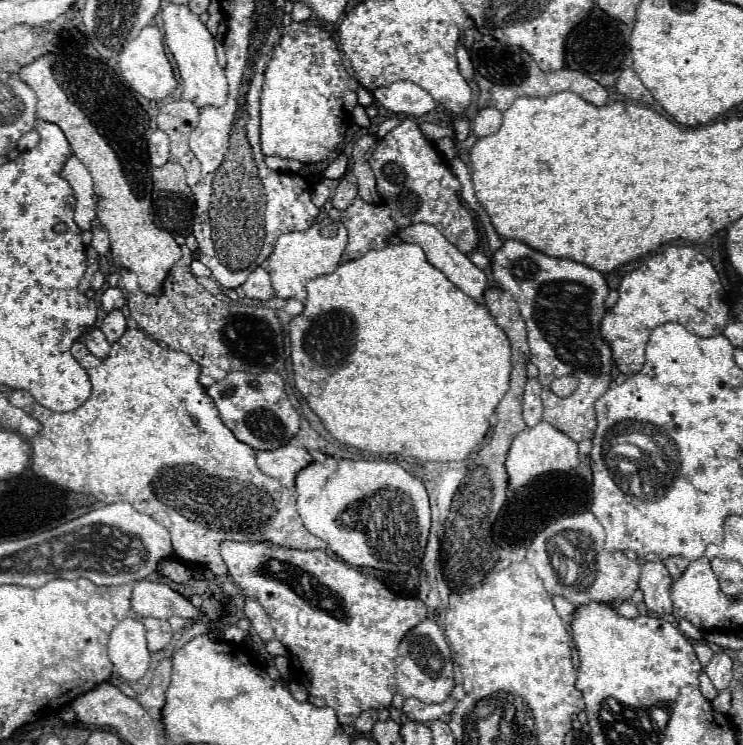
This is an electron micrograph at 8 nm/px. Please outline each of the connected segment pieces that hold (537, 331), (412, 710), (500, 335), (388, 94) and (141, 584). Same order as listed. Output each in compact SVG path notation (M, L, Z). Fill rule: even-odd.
M521 240L503 242L493 254L491 274L497 284L517 300L519 312L527 324L531 348L529 360L539 368L537 378L543 384L543 420L575 442L593 438L597 426L593 404L607 392L613 368L611 346L599 334L599 324L605 314L603 302L609 294L603 274L575 260L547 256ZM565 374L575 376L577 386L571 396L559 398L547 388L555 378Z
M405 698L403 712L409 720L431 722L431 720L439 720L439 718L451 714L455 708L455 702L457 702L455 698L449 698L447 702L441 702L441 704L425 704L417 698Z
M393 244L379 250L369 250L357 260L349 260L337 266L335 272L317 276L305 284L305 300L289 298L285 312L295 316L289 322L289 340L291 340L291 362L293 362L293 376L297 390L305 396L309 406L315 414L323 420L325 428L343 444L355 446L359 450L367 450L373 454L401 454L413 456L423 462L451 462L451 460L465 460L469 452L485 438L491 416L503 394L509 390L509 374L511 374L511 344L505 332L495 324L495 318L487 310L483 302L469 298L457 286L449 282L449 278L431 266L425 258L425 252L419 244Z
M399 80L391 86L381 86L373 90L373 94L383 108L395 114L425 116L437 108L433 96L409 80Z
M137 580L133 584L131 610L141 618L197 618L201 614L201 610L195 608L181 592L175 592L163 582L151 580Z

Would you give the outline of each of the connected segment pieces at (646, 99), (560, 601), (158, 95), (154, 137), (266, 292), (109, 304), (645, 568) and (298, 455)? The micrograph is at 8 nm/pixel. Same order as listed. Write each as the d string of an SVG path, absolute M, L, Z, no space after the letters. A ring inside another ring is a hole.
M625 68L617 80L617 92L627 96L629 100L635 100L635 102L641 102L641 104L653 104L655 98L651 96L651 92L643 86L641 78L631 70L631 68Z
M555 596L553 598L553 604L555 604L555 610L561 614L563 622L569 624L573 620L573 612L575 612L575 606L567 600L567 598L561 598L561 596Z
M145 26L135 40L123 46L123 50L117 54L117 64L125 82L147 100L163 100L177 88L173 68L163 50L163 34L157 26Z
M155 130L149 138L149 154L153 166L163 166L169 160L169 136L161 130Z
M261 266L249 274L249 278L245 280L245 284L241 288L247 298L255 298L255 300L263 300L263 302L275 298L275 290L271 286L269 272Z
M107 288L101 294L101 306L103 306L105 312L123 308L125 306L125 294L123 294L123 290L121 288Z
M643 562L641 564L641 576L639 576L639 588L645 594L645 606L647 610L663 616L673 610L671 598L669 598L669 586L673 578L669 576L663 562Z
M285 444L277 450L257 452L257 466L263 474L277 478L285 486L295 486L295 476L311 462L311 454L305 448Z

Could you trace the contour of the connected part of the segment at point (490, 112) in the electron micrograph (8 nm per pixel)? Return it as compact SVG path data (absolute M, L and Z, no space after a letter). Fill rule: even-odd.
M483 108L473 118L473 134L477 138L495 134L501 126L501 112L497 108Z

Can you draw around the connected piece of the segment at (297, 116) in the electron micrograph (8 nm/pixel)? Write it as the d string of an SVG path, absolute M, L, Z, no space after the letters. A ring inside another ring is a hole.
M291 22L285 28L279 44L273 48L271 60L265 70L265 84L260 102L260 140L265 156L281 156L299 162L323 162L345 138L347 124L343 120L343 90L347 88L349 74L343 68L341 52L329 32L307 26L303 22Z

